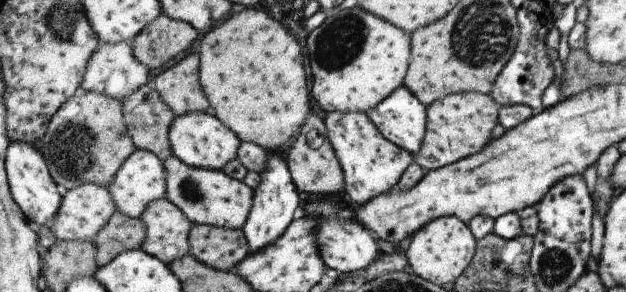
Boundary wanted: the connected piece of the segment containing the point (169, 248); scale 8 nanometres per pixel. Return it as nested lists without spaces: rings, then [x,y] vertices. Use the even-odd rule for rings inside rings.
[[[165,197],[149,201],[139,215],[144,224],[144,239],[139,247],[168,265],[189,253],[187,240],[191,223]]]

